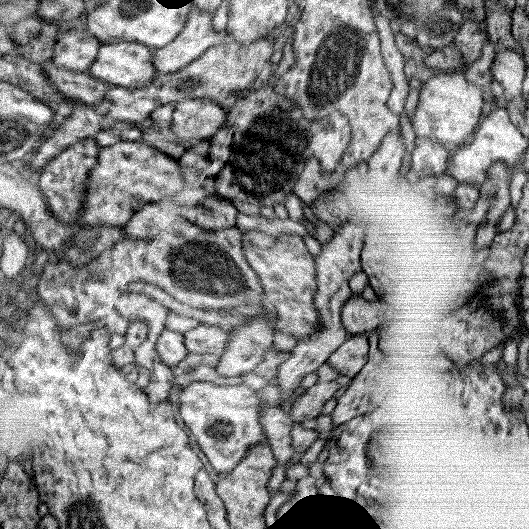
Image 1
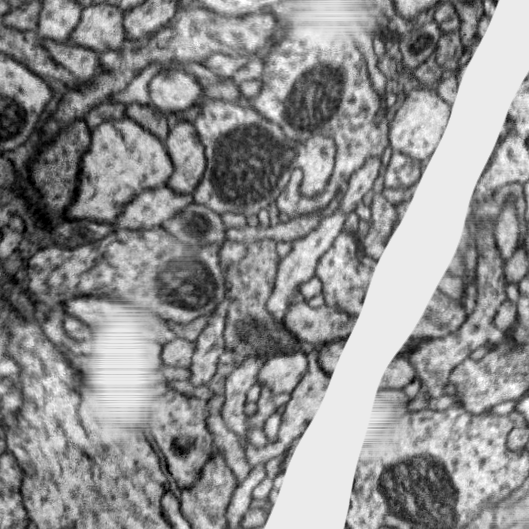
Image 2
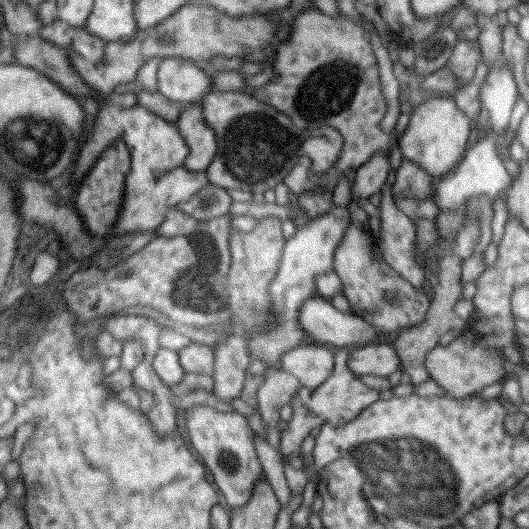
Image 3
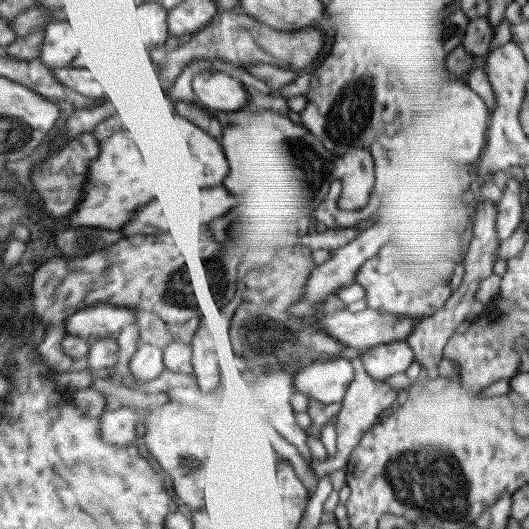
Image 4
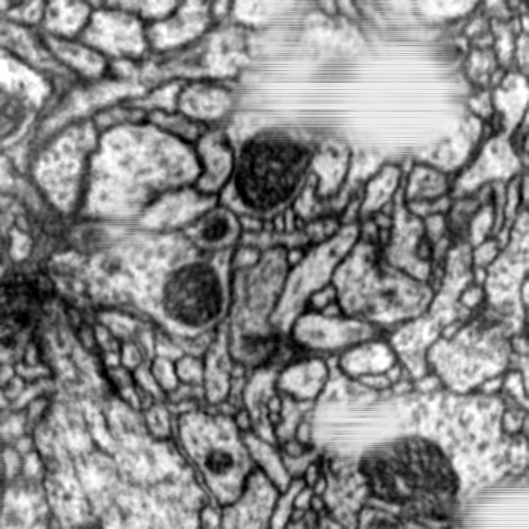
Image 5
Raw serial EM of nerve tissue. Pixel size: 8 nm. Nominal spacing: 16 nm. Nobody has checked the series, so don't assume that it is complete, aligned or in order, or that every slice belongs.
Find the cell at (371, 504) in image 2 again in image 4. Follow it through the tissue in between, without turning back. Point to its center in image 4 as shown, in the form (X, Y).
(443, 461)

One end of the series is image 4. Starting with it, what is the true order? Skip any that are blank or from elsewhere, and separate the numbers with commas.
4, 2, 5, 3, 1

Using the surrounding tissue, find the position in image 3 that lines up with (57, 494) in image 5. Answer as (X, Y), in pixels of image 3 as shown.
(41, 520)

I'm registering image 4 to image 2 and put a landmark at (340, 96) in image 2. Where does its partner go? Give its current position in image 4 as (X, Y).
(374, 105)

